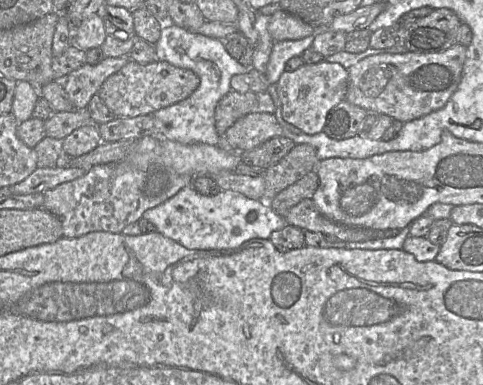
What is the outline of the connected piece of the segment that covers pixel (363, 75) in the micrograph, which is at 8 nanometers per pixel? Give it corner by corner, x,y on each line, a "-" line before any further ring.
458,43
438,53
407,52
368,56
348,69
346,101
403,123
421,118
444,107
457,90
466,56
467,47

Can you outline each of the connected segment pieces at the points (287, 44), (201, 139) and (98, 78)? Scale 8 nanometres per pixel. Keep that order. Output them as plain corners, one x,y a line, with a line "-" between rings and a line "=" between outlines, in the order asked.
314,28
314,33
299,40
275,41
269,57
265,76
270,84
276,85
281,74
285,71
286,62
311,47
315,36
325,29
=
164,22
161,36
154,47
158,60
192,70
200,78
198,88
189,97
152,113
157,135
182,144
217,145
220,136
215,128
216,105
231,90
232,76
244,74
250,67
231,57
222,40
190,32
169,22
=
129,57
104,58
96,65
85,63
60,82
76,109
87,109
104,81
130,61

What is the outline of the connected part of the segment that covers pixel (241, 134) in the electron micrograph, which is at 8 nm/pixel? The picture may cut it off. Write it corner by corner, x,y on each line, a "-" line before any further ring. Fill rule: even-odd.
258,112
239,118
226,130
224,137
233,148
247,151
282,133
274,114

